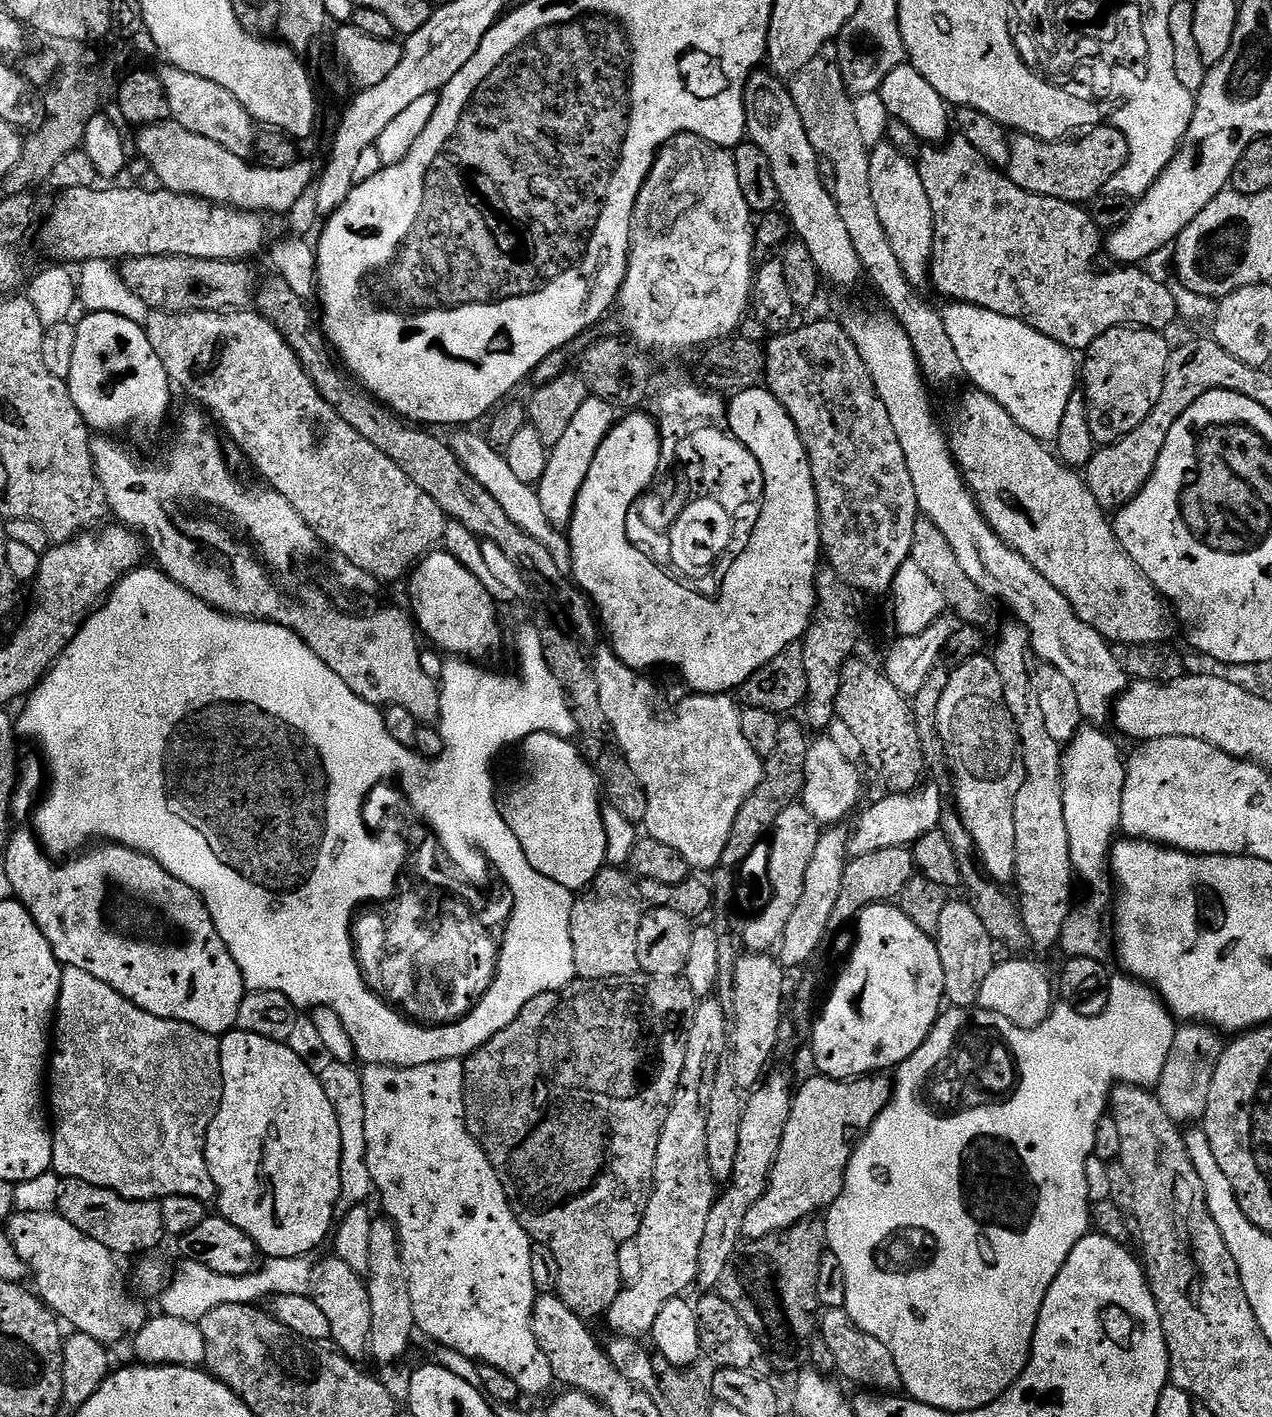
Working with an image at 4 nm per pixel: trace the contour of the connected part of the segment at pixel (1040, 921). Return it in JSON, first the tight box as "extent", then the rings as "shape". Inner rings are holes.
{"extent":[990,618,1078,949],"shape":[[[1008,618],[1008,621],[1006,621],[1000,628],[1000,637],[996,640],[996,653],[991,653],[990,659],[996,663],[998,678],[1002,678],[1002,694],[1004,695],[1006,706],[1012,715],[1012,721],[1016,727],[1016,736],[1020,739],[1020,759],[1024,765],[1024,781],[1022,782],[1022,790],[1018,790],[1018,798],[1014,802],[1014,850],[1016,851],[1016,879],[1014,884],[1015,887],[1020,887],[1020,896],[1018,895],[1020,917],[1026,926],[1028,943],[1033,949],[1035,947],[1055,949],[1062,938],[1062,930],[1066,926],[1066,918],[1070,918],[1070,914],[1074,907],[1074,896],[1072,900],[1072,887],[1077,887],[1078,884],[1078,881],[1072,871],[1072,859],[1070,858],[1070,836],[1066,830],[1066,814],[1064,813],[1064,761],[1062,759],[1062,746],[1058,742],[1054,742],[1054,738],[1050,738],[1050,733],[1046,731],[1046,721],[1038,702],[1038,690],[1034,690],[1034,678],[1036,677],[1038,657],[1034,649],[1032,649],[1030,634],[1026,630],[1026,626],[1022,626],[1019,620],[1015,618]]]}

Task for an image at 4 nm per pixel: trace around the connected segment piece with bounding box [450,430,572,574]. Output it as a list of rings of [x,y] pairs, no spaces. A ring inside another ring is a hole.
[[[456,430],[450,443],[452,453],[458,458],[458,462],[468,473],[472,475],[476,482],[482,482],[482,486],[486,486],[486,490],[490,490],[490,495],[502,505],[502,510],[510,518],[510,522],[514,522],[514,526],[518,526],[518,530],[526,530],[526,534],[530,534],[530,538],[534,538],[534,542],[542,542],[542,546],[546,546],[546,550],[550,550],[554,562],[558,565],[558,570],[562,570],[565,574],[572,571],[572,548],[568,544],[567,535],[561,529],[555,528],[550,522],[550,518],[546,518],[546,514],[542,510],[542,498],[538,498],[536,488],[526,482],[521,482],[514,474],[514,470],[510,470],[510,462],[505,453],[494,450],[494,446],[490,446],[487,435],[480,436],[476,430]]]

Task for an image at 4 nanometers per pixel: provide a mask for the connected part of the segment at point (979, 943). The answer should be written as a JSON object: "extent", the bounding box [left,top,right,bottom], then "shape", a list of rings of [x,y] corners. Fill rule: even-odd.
{"extent":[934,899,994,1008],"shape":[[[953,899],[942,910],[934,936],[938,958],[942,958],[945,1001],[953,1008],[973,1007],[980,999],[982,982],[986,982],[986,974],[990,974],[994,963],[994,941],[986,934],[986,926],[982,926],[978,914],[974,914],[967,902]]]}

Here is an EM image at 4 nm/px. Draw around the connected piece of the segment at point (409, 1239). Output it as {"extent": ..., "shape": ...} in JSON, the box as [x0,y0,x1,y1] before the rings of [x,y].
{"extent":[318,1060,554,1393],"shape":[[[443,1060],[413,1068],[370,1064],[363,1069],[364,1077],[354,1069],[352,1064],[328,1062],[318,1072],[322,1090],[338,1114],[338,1130],[342,1130],[339,1207],[347,1210],[367,1205],[373,1180],[380,1187],[383,1215],[391,1220],[400,1240],[417,1329],[475,1362],[502,1370],[518,1382],[521,1393],[546,1391],[554,1377],[532,1329],[532,1307],[538,1295],[530,1274],[534,1241],[516,1220],[490,1158],[466,1126],[463,1063]]]}

